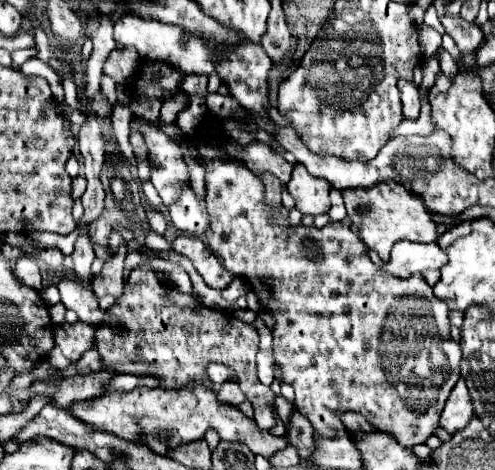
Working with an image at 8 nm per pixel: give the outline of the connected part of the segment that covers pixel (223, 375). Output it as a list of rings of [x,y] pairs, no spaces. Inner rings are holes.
[[[212,362],[212,364],[208,364],[208,366],[206,366],[206,376],[208,376],[208,380],[210,380],[210,382],[214,382],[214,384],[222,384],[222,382],[236,382],[236,380],[238,380],[234,370],[228,370],[224,364],[216,364],[216,362]]]

